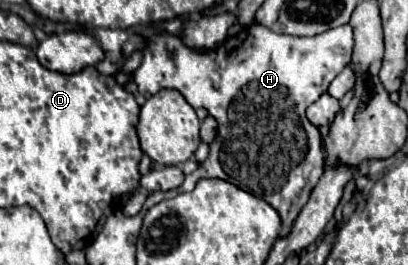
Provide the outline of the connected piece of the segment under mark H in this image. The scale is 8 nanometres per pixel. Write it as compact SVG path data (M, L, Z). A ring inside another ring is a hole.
M253 23L251 27L245 27L237 37L225 39L225 43L213 51L191 49L179 37L167 33L149 37L147 47L143 49L143 61L133 73L133 81L137 83L139 93L149 99L159 89L177 89L193 109L205 107L209 115L219 121L217 139L211 143L209 157L199 165L197 171L185 177L179 189L164 192L161 200L173 198L181 191L191 191L199 179L217 177L267 201L279 213L283 221L281 237L285 237L293 229L293 221L307 203L309 193L317 185L325 167L323 137L319 129L309 123L305 111L327 91L329 83L343 71L343 67L349 65L351 51L353 29L349 25L341 25L313 37L293 37L273 33L271 29Z

